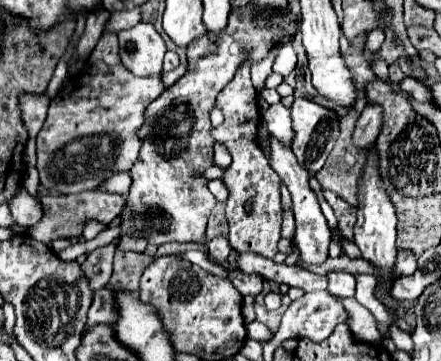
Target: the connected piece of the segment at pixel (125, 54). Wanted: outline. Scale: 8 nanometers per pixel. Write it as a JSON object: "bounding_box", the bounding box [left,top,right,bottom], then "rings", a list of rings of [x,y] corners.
{"bounding_box":[120,23,166,77],"rings":[[[138,23],[132,29],[120,31],[120,57],[122,63],[138,77],[162,73],[162,59],[166,43],[152,23]]]}

